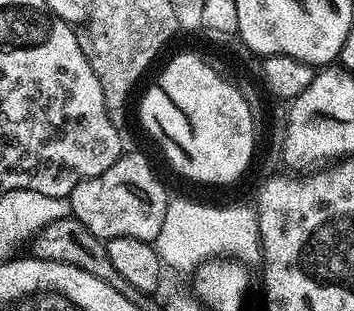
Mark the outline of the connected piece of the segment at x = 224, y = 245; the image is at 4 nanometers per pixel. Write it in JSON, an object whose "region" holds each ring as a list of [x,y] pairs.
{"region":[[[169,199],[166,206],[166,218],[162,218],[162,230],[158,230],[158,238],[154,241],[161,265],[165,269],[173,268],[176,272],[192,274],[206,259],[218,258],[223,254],[230,258],[238,257],[244,262],[259,261],[262,256],[260,223],[256,220],[255,211],[251,207],[248,208],[215,208],[212,204],[199,204],[196,200]]]}

